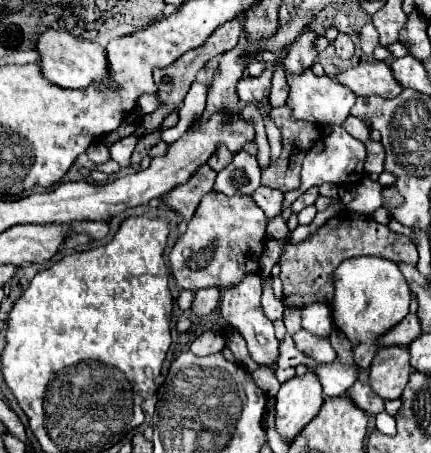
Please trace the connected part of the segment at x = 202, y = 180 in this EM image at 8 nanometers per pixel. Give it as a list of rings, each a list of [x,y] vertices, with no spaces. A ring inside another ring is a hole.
[[[204,164],[194,172],[194,176],[186,184],[180,184],[170,194],[166,194],[164,200],[174,210],[178,210],[186,220],[190,220],[204,194],[208,194],[214,188],[214,180],[216,180],[216,172],[208,164]]]

